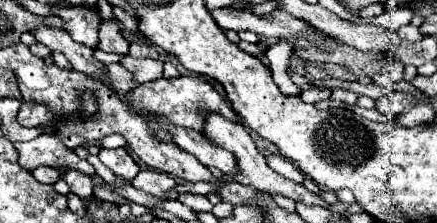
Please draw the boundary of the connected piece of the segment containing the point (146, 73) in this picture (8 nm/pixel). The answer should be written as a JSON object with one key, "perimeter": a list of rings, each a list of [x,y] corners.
{"perimeter":[[[125,55],[121,59],[121,65],[133,73],[137,83],[147,83],[147,81],[155,81],[163,77],[163,61],[155,61],[155,59],[135,59],[131,55]]]}

